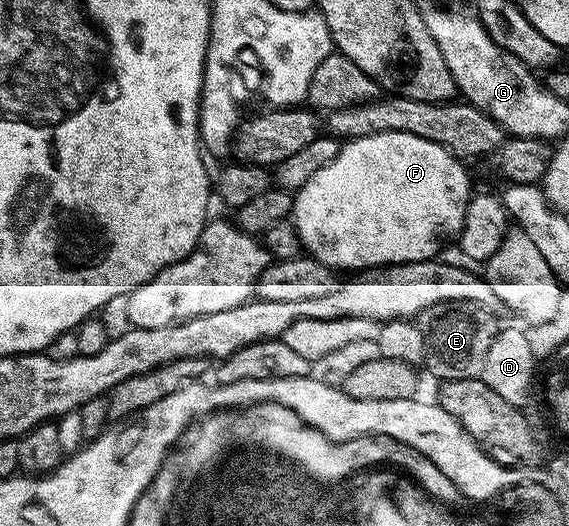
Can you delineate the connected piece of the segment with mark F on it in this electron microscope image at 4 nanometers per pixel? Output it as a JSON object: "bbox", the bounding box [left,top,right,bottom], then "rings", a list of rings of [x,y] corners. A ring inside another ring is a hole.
{"bbox":[292,131,472,271],"rings":[[[404,131],[377,133],[347,140],[339,148],[336,159],[320,167],[320,171],[316,171],[316,175],[312,175],[312,179],[308,179],[308,183],[304,183],[301,189],[293,194],[292,224],[298,232],[298,238],[302,240],[303,250],[321,265],[326,265],[335,271],[370,269],[373,265],[382,265],[381,267],[406,265],[409,261],[429,261],[437,258],[441,254],[438,252],[442,249],[442,241],[448,237],[457,238],[466,223],[466,209],[472,200],[472,192],[470,193],[470,173],[462,165],[465,164],[455,157],[451,149],[444,148],[440,143],[432,143],[432,139],[420,139],[420,135],[408,135]]]}

